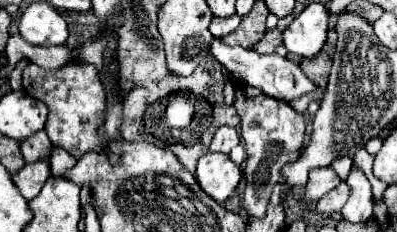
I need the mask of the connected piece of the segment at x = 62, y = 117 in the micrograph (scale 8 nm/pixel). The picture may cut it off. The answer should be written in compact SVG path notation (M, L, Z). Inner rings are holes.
M29 63L23 69L23 89L43 101L49 109L47 125L49 125L49 137L55 147L65 149L69 155L79 159L87 151L103 151L103 137L99 137L99 127L105 121L107 111L107 93L103 89L101 77L97 69L91 69L91 65L65 65L63 69L45 71L39 69L39 65Z

